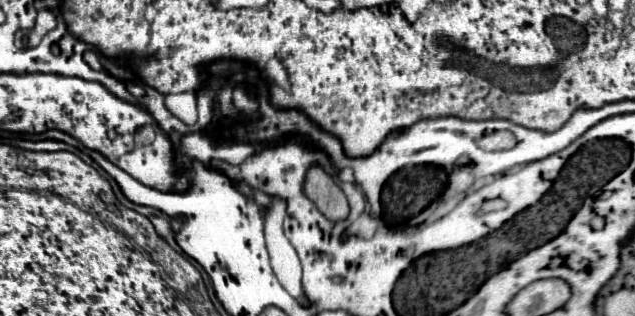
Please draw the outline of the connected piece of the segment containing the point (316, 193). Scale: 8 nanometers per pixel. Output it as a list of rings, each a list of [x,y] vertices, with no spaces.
[[[311,165],[307,171],[305,195],[331,221],[345,221],[349,217],[349,205],[345,193],[319,165]]]

